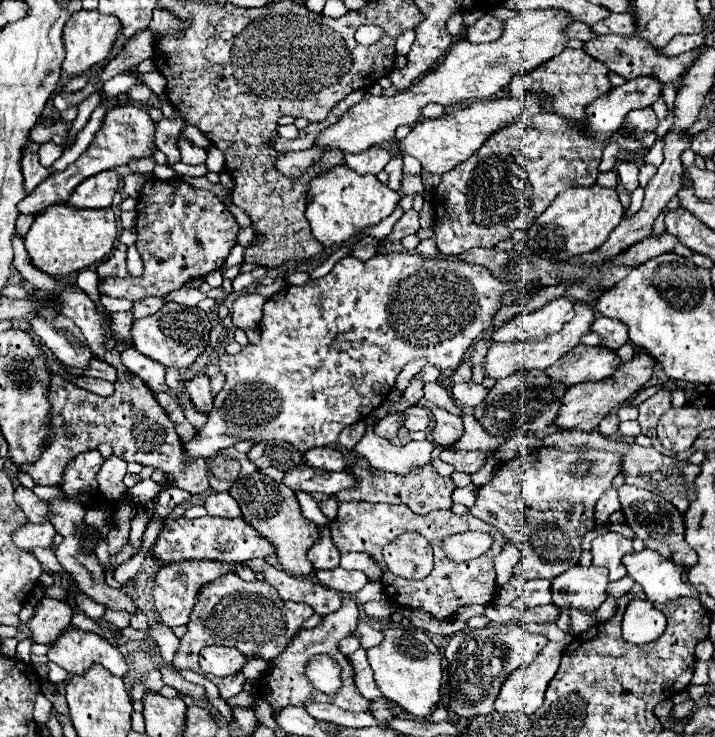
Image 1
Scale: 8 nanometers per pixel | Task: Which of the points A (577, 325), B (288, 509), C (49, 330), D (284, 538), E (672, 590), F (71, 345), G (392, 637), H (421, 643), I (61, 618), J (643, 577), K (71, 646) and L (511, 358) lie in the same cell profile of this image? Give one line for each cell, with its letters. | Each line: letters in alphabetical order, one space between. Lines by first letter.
A L
B D
C F
E J
G H
I
K

